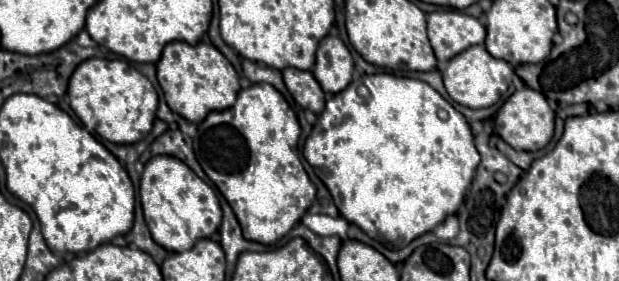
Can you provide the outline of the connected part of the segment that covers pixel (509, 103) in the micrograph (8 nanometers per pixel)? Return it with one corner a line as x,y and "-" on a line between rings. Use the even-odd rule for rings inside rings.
522,88
514,92
496,114
496,132
514,150
540,150
554,136
554,110
548,106
546,98
532,88

